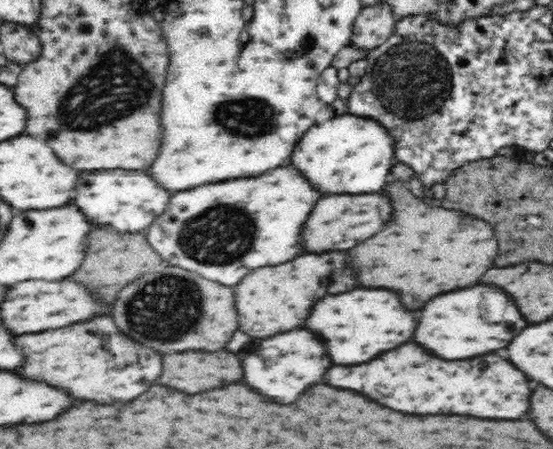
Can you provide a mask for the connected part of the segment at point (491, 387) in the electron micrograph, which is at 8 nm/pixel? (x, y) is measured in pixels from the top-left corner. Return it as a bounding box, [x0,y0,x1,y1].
[328,342,530,420]

